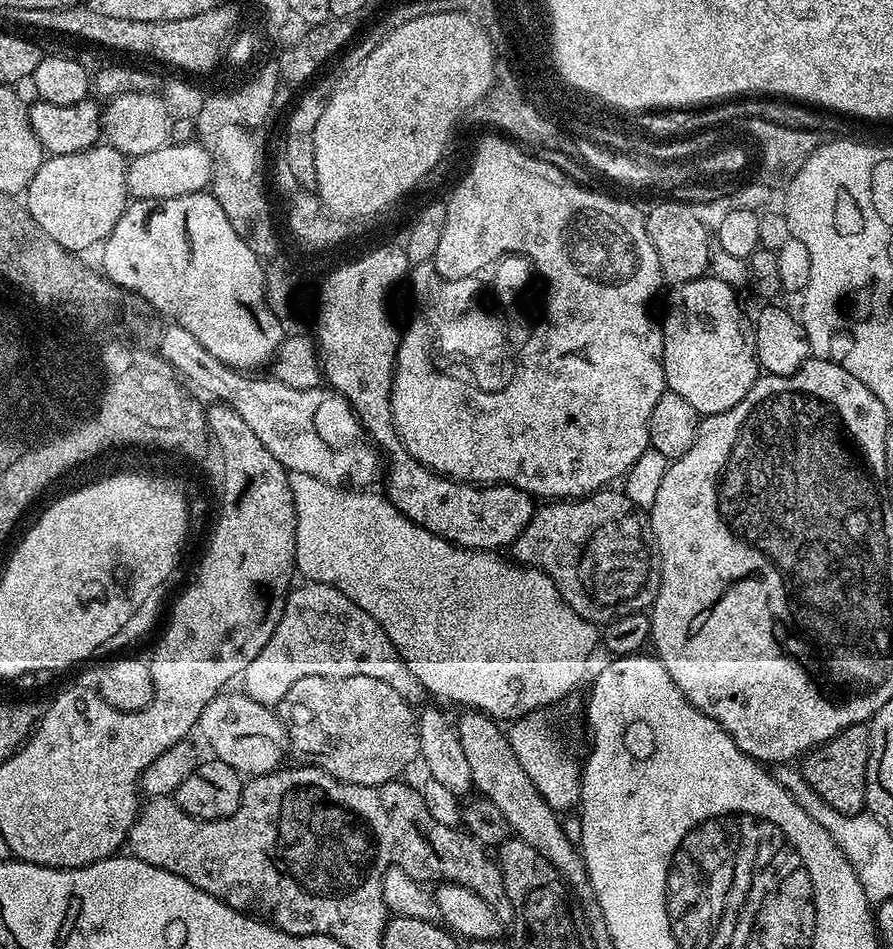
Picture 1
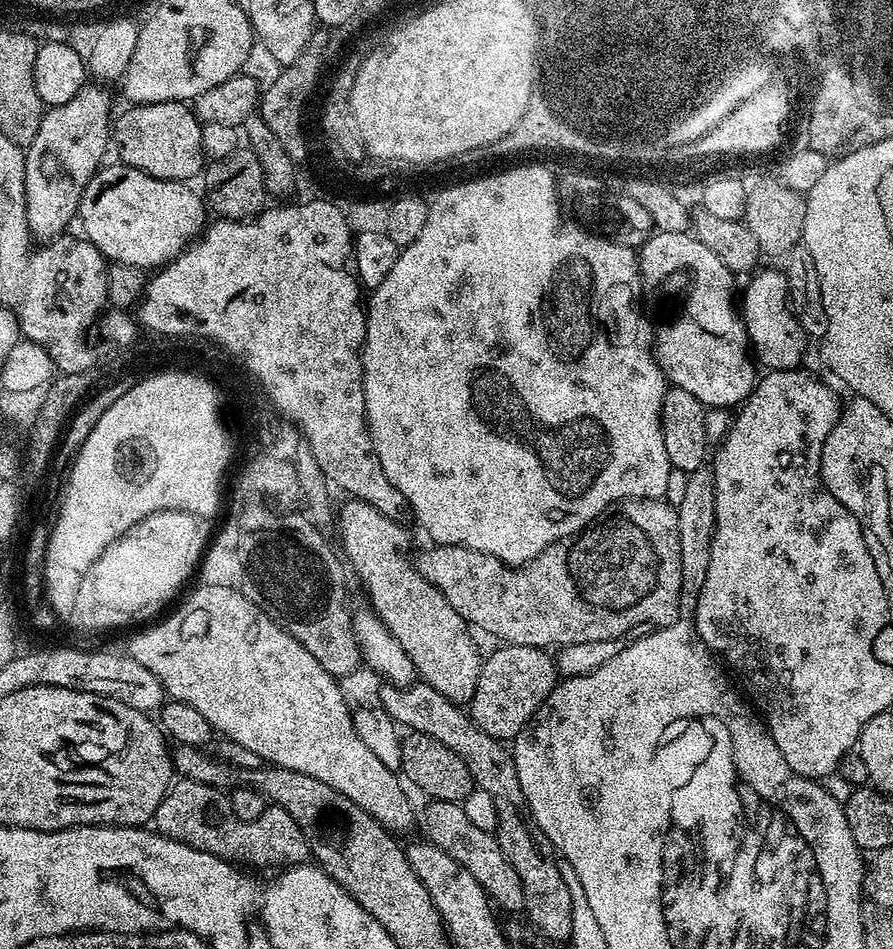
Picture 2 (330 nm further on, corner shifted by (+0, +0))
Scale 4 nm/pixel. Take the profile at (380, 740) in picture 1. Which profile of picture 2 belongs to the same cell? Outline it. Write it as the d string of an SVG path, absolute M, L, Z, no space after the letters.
M516 645L497 648L500 649L481 663L478 684L470 701L470 715L484 733L506 742L515 739L552 692L558 683L558 669L555 659L545 649Z

